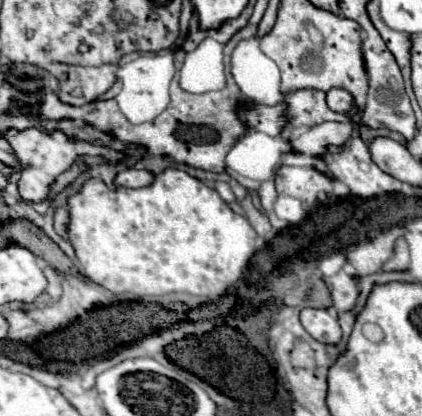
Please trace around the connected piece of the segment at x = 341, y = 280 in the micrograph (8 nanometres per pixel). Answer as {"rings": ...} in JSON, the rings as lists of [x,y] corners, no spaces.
{"rings":[[[339,273],[337,277],[327,277],[327,283],[331,283],[331,301],[335,311],[349,311],[355,305],[355,299],[359,295],[359,289],[353,281],[353,277]]]}

